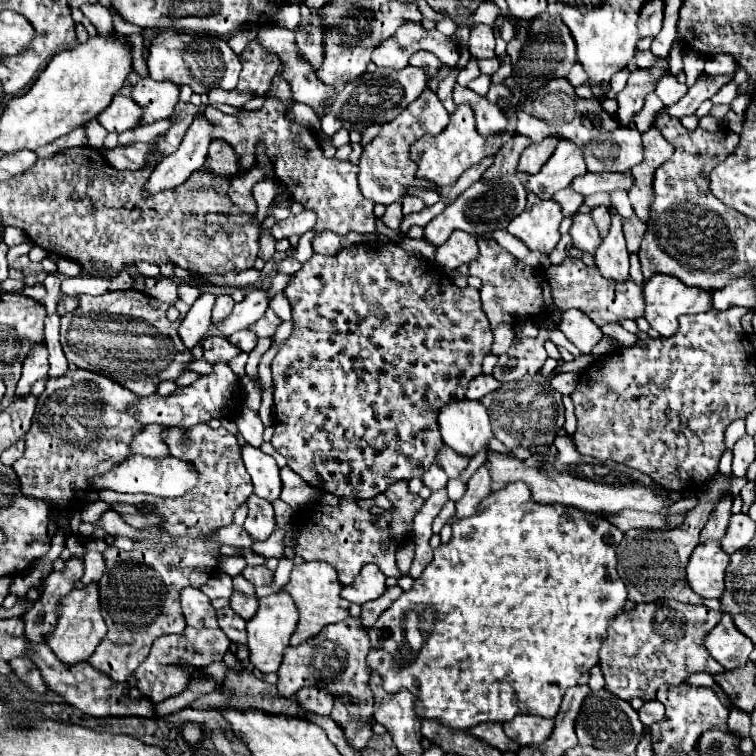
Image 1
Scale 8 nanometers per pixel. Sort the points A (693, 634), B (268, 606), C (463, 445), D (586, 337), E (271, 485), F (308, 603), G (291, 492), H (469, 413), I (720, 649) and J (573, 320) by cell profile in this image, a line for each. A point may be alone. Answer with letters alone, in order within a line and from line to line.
A
B
C H
D J
E
F
G
I

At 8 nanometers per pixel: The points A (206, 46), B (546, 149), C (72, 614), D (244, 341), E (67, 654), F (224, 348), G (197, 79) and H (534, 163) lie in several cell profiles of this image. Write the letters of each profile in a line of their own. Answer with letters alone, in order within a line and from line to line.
A G
B H
C E
D
F

